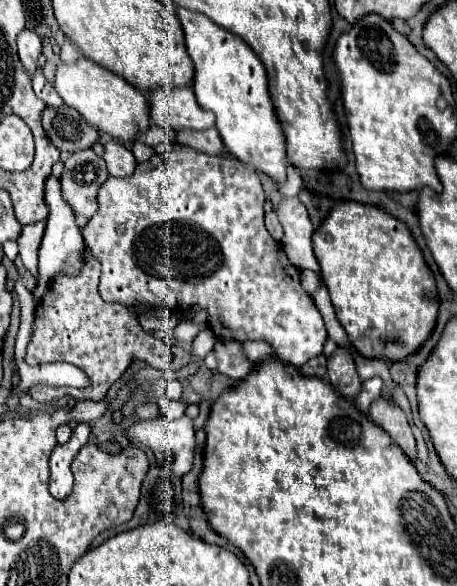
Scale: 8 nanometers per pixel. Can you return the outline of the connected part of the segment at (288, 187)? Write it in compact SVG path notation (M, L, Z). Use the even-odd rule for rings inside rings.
M289 166L285 182L279 184L279 194L285 196L285 198L291 198L291 196L297 196L301 188L303 188L303 180L299 176L299 170L293 168L293 166Z

